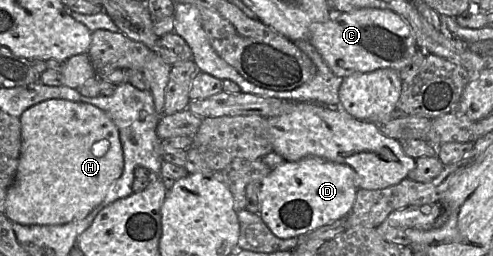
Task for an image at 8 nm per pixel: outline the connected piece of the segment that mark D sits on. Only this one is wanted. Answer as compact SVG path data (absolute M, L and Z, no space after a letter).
M318 157L284 161L260 182L259 216L280 239L306 238L312 231L347 217L353 208L357 191L356 175L349 165Z

